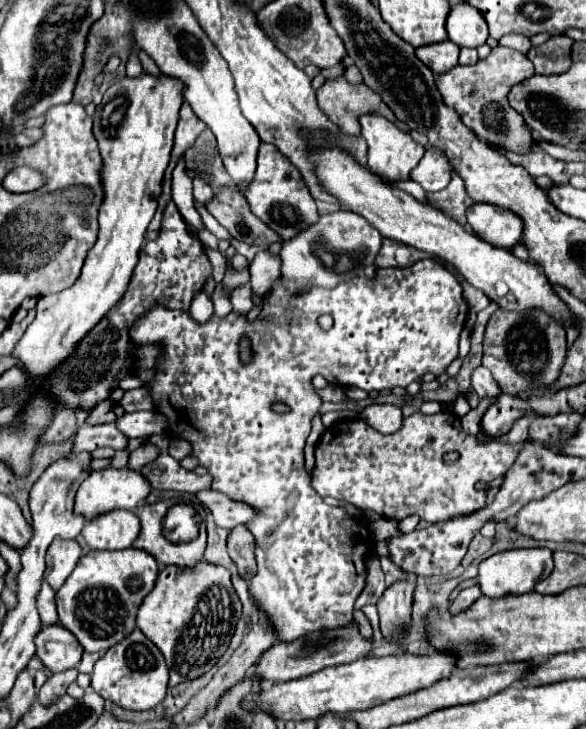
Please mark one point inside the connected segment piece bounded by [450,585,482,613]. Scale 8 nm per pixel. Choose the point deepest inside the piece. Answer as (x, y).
(466, 597)

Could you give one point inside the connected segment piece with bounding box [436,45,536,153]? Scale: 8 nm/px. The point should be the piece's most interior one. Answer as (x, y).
(477, 93)

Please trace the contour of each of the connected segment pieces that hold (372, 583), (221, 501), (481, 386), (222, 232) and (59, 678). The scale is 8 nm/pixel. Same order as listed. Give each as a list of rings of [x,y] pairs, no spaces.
[[[372,555],[368,559],[368,577],[366,577],[366,587],[364,591],[360,593],[358,601],[356,601],[356,609],[362,609],[364,605],[376,605],[378,599],[382,597],[386,589],[385,575],[380,569],[380,561],[378,561],[378,555]]]
[[[212,489],[198,491],[196,499],[206,509],[210,509],[216,525],[224,527],[224,529],[234,529],[236,525],[240,525],[240,523],[248,521],[248,517],[252,517],[252,509],[248,509],[246,505],[240,505],[238,501],[232,501],[230,497],[224,497],[224,493],[218,493]]]
[[[476,367],[474,373],[472,373],[472,389],[480,395],[480,399],[484,397],[490,397],[492,401],[496,401],[496,397],[502,393],[500,387],[496,385],[492,373],[486,369],[486,367]]]
[[[196,201],[194,204],[200,217],[202,217],[202,221],[204,221],[204,225],[206,225],[206,227],[208,227],[208,229],[218,237],[218,239],[230,239],[230,233],[228,233],[228,231],[226,231],[226,229],[224,229],[224,227],[222,227],[222,225],[220,225],[212,215],[210,215],[210,213],[208,213],[204,205],[201,205]]]
[[[76,669],[62,671],[62,673],[54,673],[54,675],[42,685],[42,689],[38,691],[38,701],[40,701],[44,707],[50,707],[52,703],[56,703],[60,697],[66,695],[66,689],[68,689],[70,683],[76,681],[76,675],[78,675]]]

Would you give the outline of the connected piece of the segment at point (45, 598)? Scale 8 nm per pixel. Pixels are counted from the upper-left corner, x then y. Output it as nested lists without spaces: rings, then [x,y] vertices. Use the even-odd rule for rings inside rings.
[[[44,581],[38,597],[38,613],[44,625],[56,625],[58,623],[58,613],[56,613],[56,593],[54,589]]]

